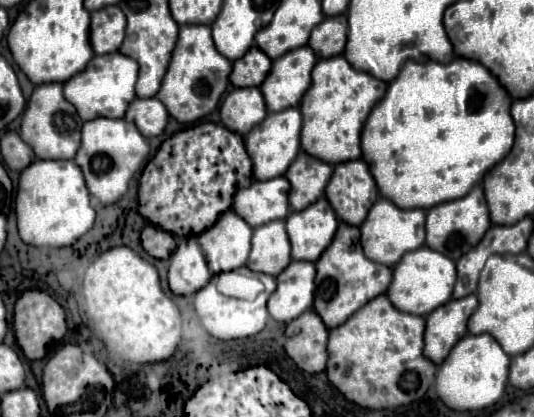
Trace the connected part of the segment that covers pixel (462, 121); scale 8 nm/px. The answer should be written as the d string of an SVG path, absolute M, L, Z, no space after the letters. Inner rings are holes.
M465 58L451 64L405 62L399 76L387 86L383 100L371 110L361 132L363 160L367 162L381 196L403 210L427 210L437 202L463 198L477 182L481 182L483 174L511 150L515 124L509 106L511 96L507 90L503 90L479 62Z

